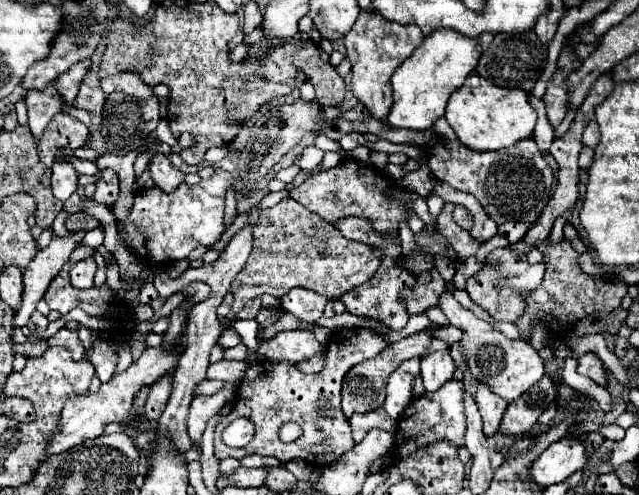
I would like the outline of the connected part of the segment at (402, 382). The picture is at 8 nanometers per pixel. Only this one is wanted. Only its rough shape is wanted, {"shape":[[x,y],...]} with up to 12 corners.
{"shape":[[410,358],[390,374],[384,410],[398,420],[410,404],[420,358]]}

